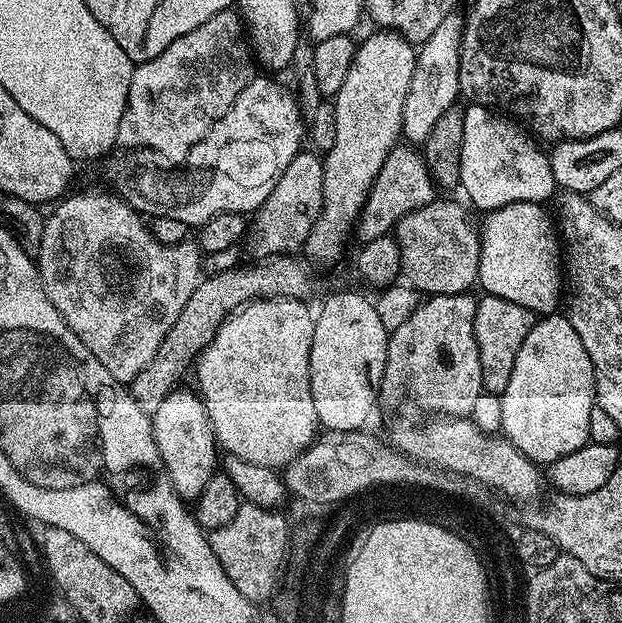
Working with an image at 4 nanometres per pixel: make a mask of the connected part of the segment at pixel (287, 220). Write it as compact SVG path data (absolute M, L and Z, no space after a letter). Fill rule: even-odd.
M302 150L297 153L295 158L291 158L291 166L283 170L279 182L275 182L275 190L262 203L261 207L255 213L257 219L257 229L252 229L251 240L253 236L253 248L257 251L258 257L263 256L283 256L296 253L304 249L307 238L315 226L315 222L321 213L323 206L323 160L316 151Z

